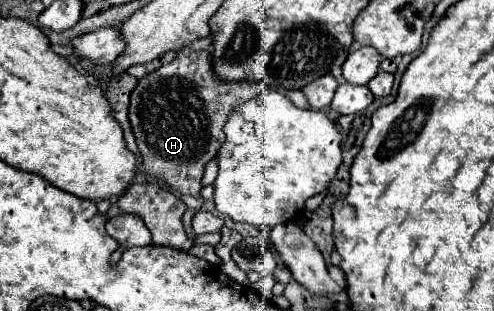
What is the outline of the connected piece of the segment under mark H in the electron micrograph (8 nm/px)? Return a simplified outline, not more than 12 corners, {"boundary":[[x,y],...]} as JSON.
{"boundary":[[208,51],[142,77],[128,117],[142,169],[200,195],[228,111],[264,83]]}

